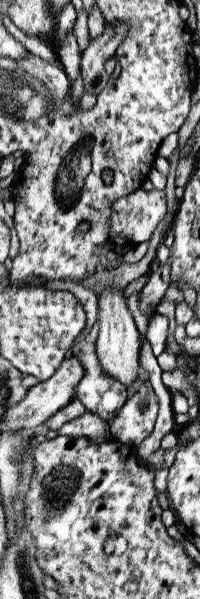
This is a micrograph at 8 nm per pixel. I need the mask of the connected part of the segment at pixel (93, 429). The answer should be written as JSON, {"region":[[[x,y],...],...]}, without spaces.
{"region":[[[86,412],[86,414],[62,424],[58,428],[58,434],[60,436],[86,436],[94,444],[100,444],[100,442],[110,440],[110,424],[108,422],[110,420],[100,418],[98,414]]]}

